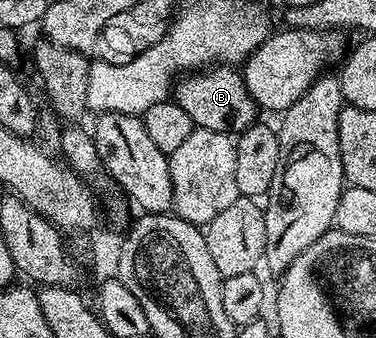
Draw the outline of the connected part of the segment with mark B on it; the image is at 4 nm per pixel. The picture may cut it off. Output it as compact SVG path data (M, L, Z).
M208 68L203 72L189 73L175 83L174 101L190 115L193 127L202 130L238 136L258 122L256 101L246 88L243 73L236 68Z

